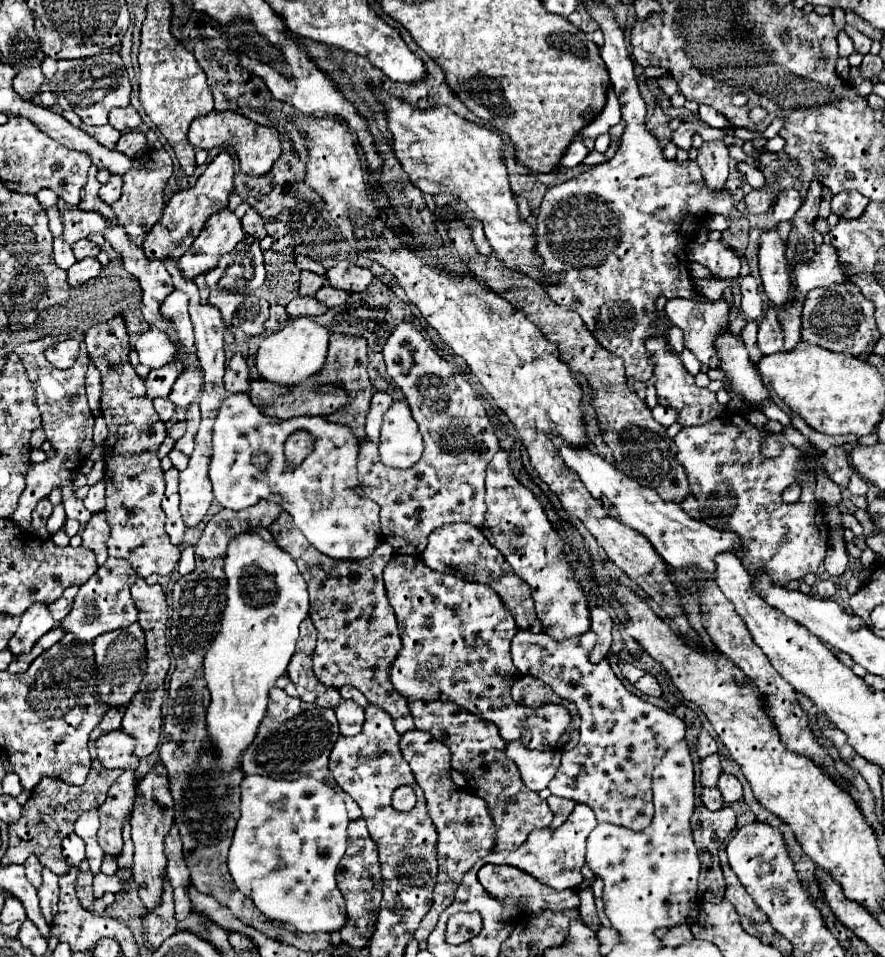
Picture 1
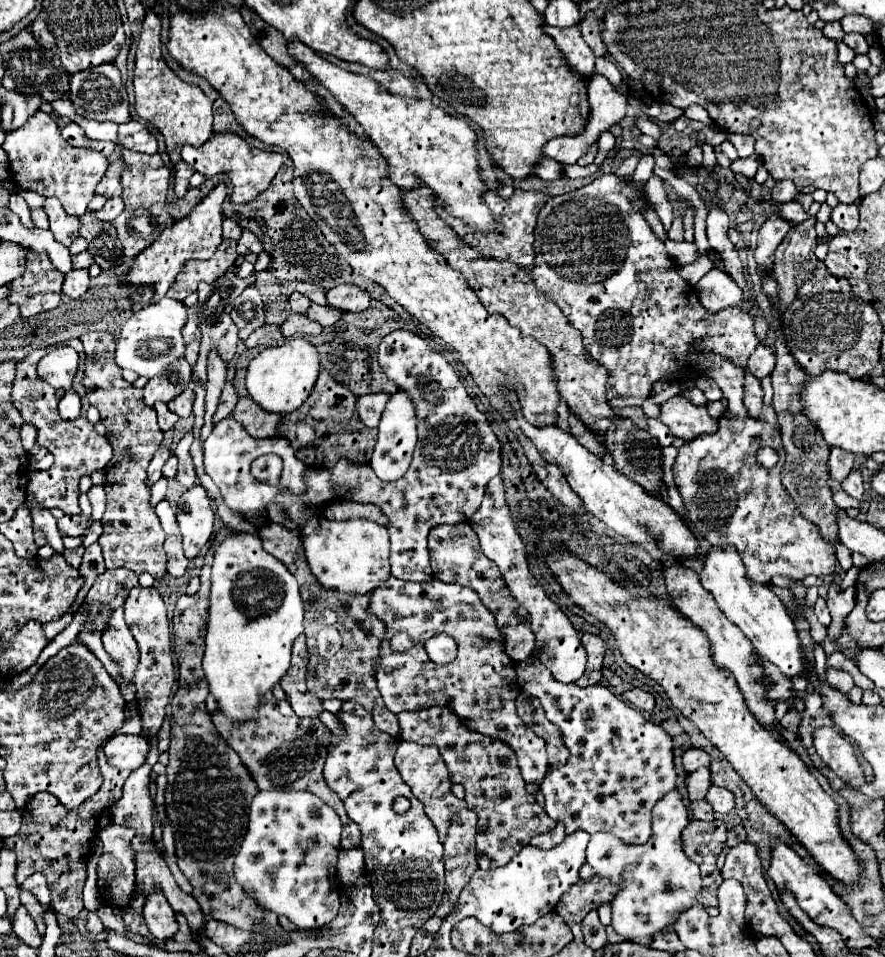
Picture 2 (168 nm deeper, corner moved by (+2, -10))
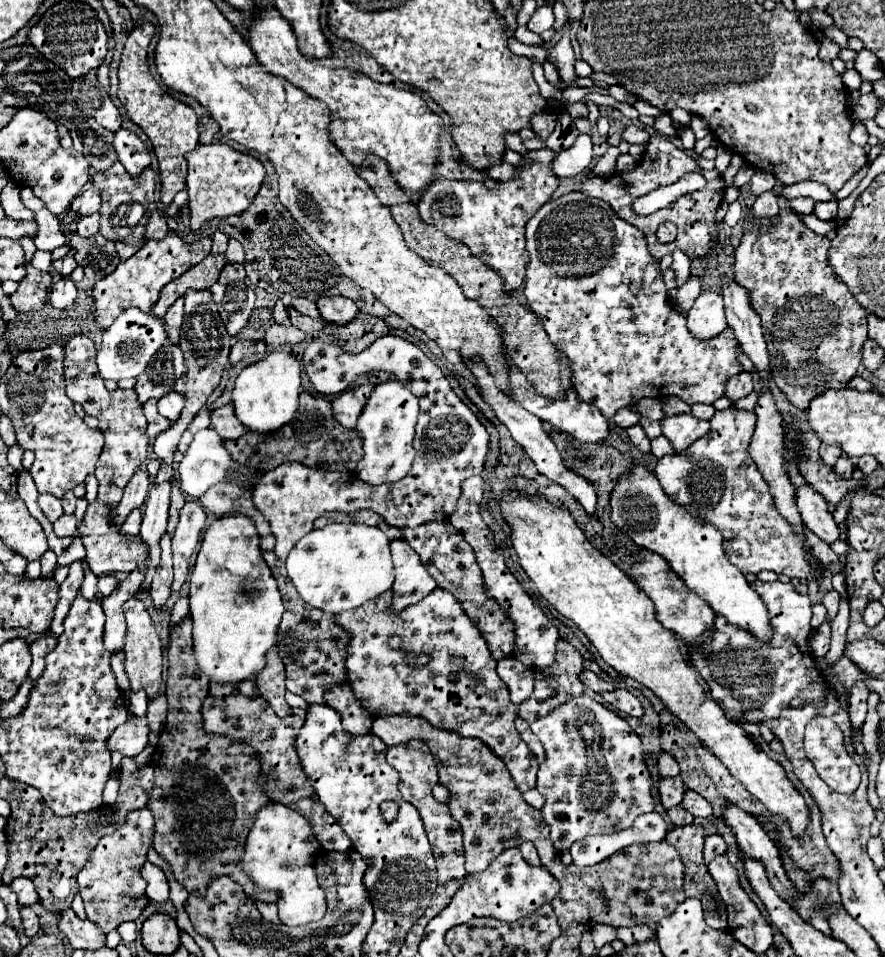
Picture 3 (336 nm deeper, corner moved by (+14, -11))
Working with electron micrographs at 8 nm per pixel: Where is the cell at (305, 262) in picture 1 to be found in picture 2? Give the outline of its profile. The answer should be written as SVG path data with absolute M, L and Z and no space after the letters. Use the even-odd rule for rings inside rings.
M298 281L296 289L300 293L304 293L304 297L308 297L312 303L318 303L318 305L326 305L326 291L314 283L304 283L304 281Z

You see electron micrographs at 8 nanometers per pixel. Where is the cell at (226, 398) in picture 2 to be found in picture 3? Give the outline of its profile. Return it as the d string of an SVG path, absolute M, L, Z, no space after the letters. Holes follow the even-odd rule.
M202 408L202 410L200 410L200 414L192 420L192 424L186 428L186 432L184 432L182 440L180 440L180 448L178 448L178 450L184 454L184 452L186 452L184 448L188 448L188 446L190 446L190 442L192 442L194 434L196 434L198 430L202 430L202 428L208 428L208 426L210 426L210 410Z

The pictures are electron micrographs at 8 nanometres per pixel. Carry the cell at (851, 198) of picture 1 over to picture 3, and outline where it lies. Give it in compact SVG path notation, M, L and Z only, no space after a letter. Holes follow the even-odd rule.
M830 200L830 202L816 202L812 214L818 220L834 220L836 218L836 212L838 212L838 202L836 200Z

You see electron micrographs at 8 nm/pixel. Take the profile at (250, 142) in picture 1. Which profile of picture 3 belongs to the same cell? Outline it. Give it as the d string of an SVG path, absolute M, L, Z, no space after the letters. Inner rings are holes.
M226 144L198 146L186 154L188 162L188 206L190 206L190 230L200 230L200 226L212 218L228 218L242 214L258 194L258 184L262 184L266 172L260 160L236 152Z

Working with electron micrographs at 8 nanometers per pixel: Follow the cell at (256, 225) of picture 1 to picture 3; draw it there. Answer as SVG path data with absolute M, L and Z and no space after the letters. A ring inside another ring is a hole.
M230 240L230 242L228 242L226 258L228 258L230 264L234 264L234 262L244 262L244 250L242 250L242 244L240 244L238 240Z

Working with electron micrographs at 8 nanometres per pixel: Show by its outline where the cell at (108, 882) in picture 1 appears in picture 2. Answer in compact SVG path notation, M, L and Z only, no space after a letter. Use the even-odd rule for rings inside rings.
M90 911L88 913L88 921L86 925L86 929L93 935L97 935L104 928L100 917L98 916L98 911Z

